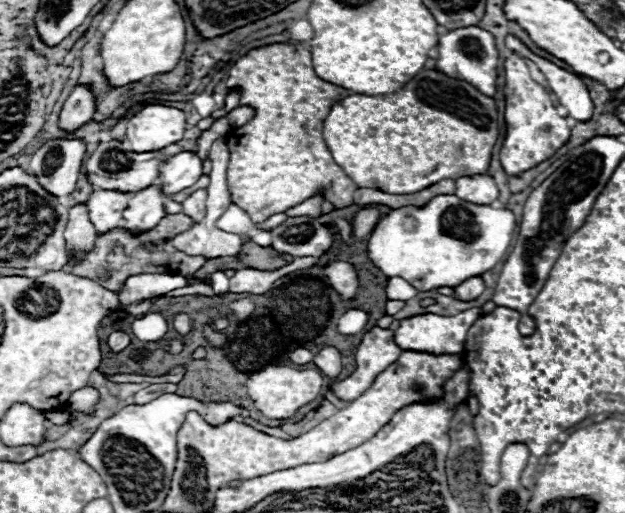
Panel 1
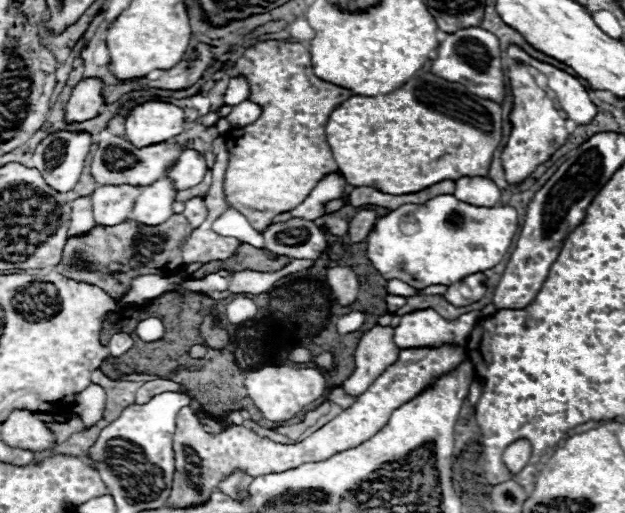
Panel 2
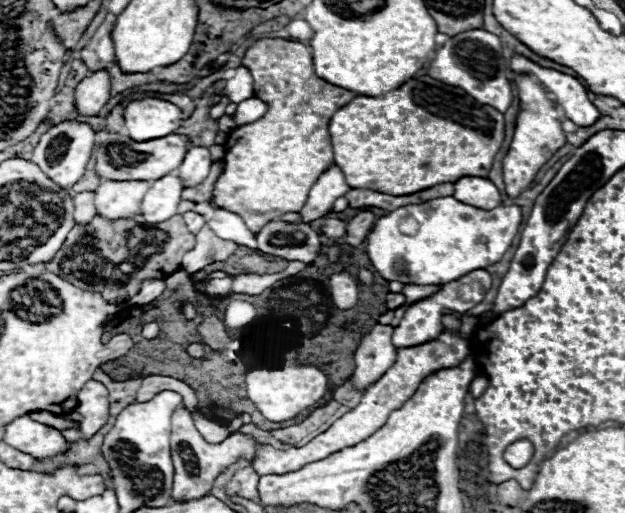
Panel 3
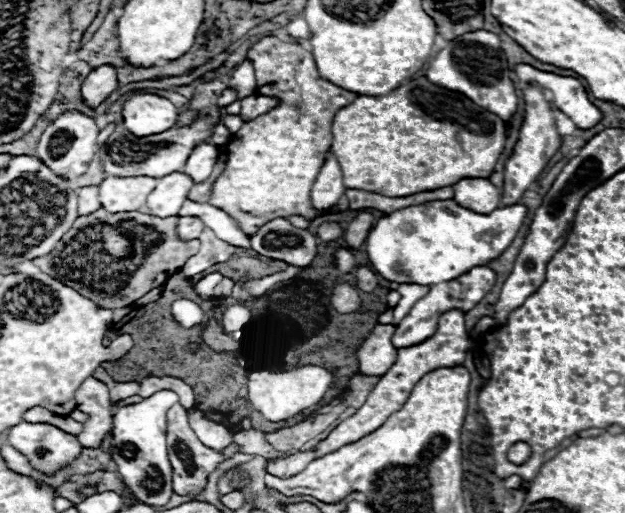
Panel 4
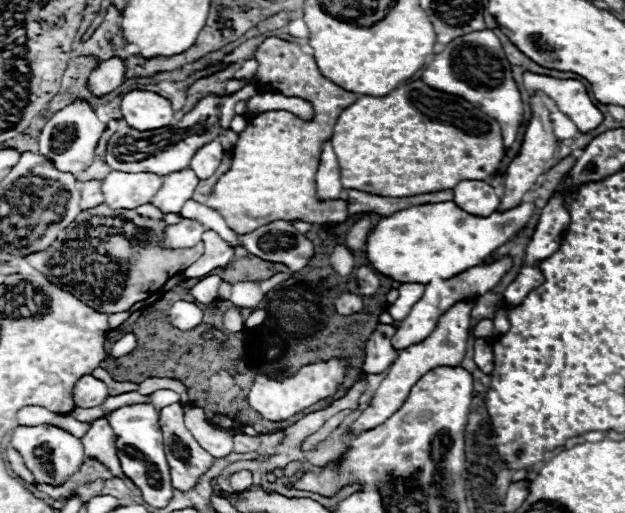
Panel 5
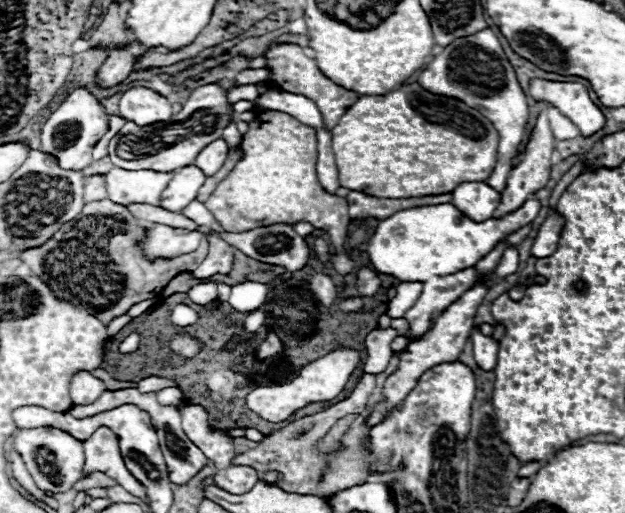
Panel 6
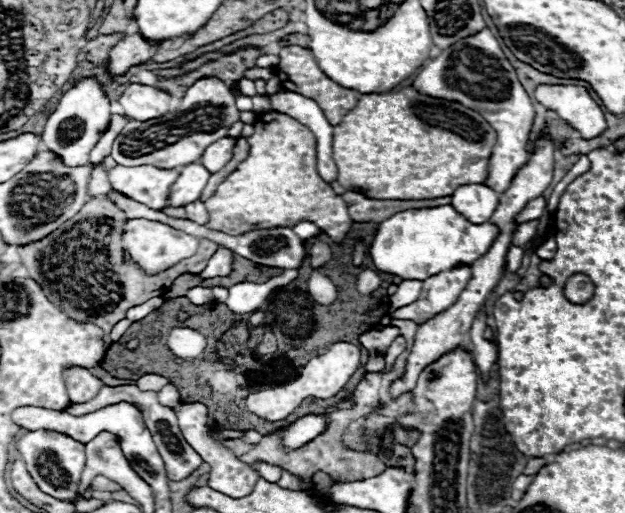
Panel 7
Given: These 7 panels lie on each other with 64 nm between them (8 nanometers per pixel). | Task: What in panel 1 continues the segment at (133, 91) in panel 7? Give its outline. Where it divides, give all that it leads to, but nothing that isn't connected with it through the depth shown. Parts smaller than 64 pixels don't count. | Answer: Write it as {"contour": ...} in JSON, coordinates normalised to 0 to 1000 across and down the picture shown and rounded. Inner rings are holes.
{"contour":[[[234,203],[205,234],[202,273],[214,296],[259,292],[294,265],[294,218],[262,203]]]}

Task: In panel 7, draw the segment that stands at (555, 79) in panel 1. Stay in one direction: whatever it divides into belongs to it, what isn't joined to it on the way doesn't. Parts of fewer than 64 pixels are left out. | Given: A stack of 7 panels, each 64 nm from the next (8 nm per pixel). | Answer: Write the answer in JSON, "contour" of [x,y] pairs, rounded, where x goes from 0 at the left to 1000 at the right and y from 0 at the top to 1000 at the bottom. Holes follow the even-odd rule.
{"contour":[[[861,168],[854,191],[912,238],[934,273],[954,269],[973,250],[966,218],[931,168]]]}

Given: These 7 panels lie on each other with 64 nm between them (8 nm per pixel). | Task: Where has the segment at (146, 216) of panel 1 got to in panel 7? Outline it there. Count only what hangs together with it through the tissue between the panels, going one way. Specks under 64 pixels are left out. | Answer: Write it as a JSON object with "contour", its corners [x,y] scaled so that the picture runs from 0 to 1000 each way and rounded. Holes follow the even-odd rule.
{"contour":[[[320,316],[298,320],[294,327],[288,327],[288,343],[278,355],[278,363],[272,366],[269,398],[294,402],[294,398],[314,394],[326,370],[333,347],[336,347],[336,335]]]}

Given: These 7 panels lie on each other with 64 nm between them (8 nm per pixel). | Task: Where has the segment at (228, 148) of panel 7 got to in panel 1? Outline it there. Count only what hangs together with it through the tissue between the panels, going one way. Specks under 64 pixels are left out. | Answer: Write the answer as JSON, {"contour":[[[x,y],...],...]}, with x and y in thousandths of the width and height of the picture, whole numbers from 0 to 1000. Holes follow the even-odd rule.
{"contour":[[[288,296],[272,304],[256,324],[253,359],[262,363],[266,378],[282,378],[294,366],[304,366],[323,343],[323,312],[314,296]]]}

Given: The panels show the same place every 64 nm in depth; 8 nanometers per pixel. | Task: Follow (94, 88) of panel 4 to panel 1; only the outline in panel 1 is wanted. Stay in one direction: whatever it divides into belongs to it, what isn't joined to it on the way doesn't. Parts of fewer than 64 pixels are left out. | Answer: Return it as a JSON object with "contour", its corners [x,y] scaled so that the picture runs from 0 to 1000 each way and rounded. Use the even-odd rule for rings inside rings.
{"contour":[[[118,168],[115,183],[102,199],[96,218],[96,250],[106,257],[118,257],[131,242],[144,238],[154,218],[154,187],[141,168]]]}

